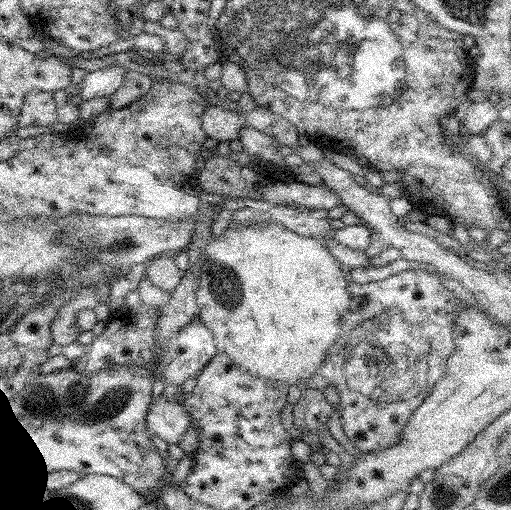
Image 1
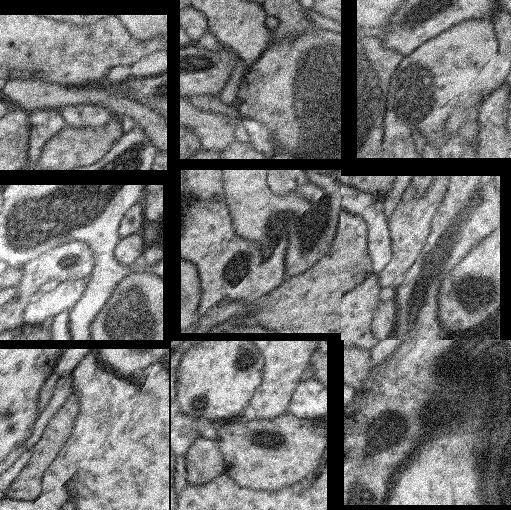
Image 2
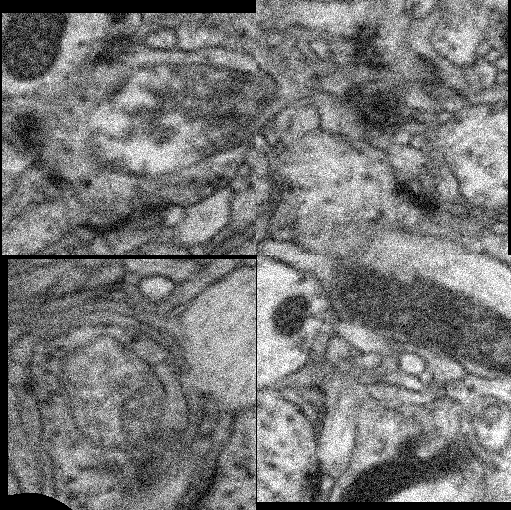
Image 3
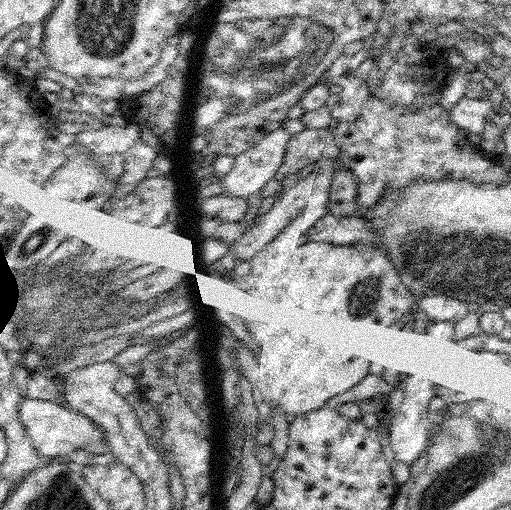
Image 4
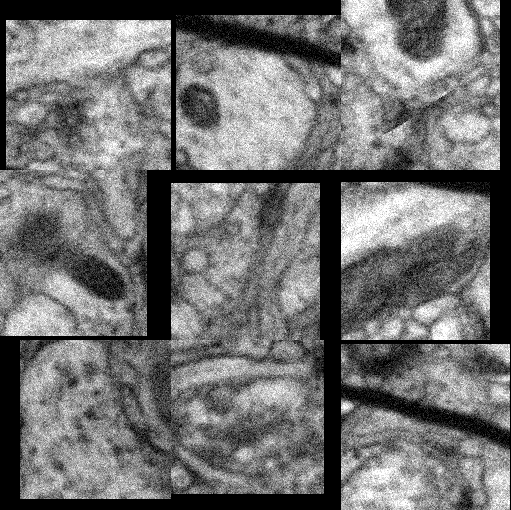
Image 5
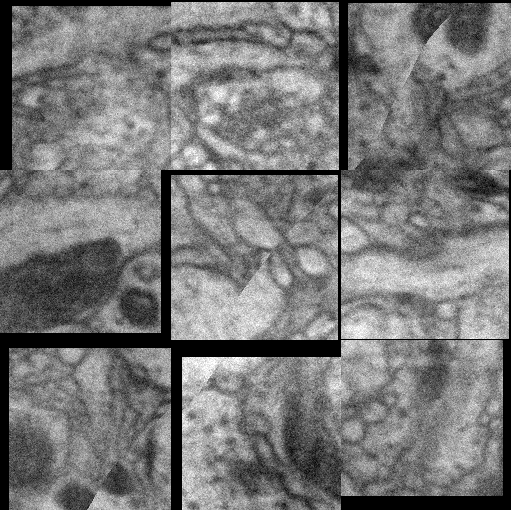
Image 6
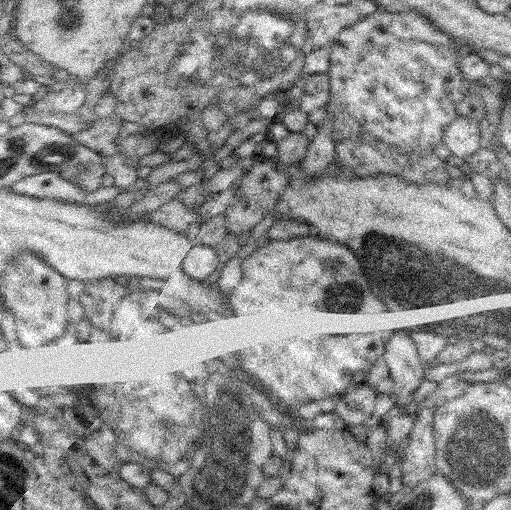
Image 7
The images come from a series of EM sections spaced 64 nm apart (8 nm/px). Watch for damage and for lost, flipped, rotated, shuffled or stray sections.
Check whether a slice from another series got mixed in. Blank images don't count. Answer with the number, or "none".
2

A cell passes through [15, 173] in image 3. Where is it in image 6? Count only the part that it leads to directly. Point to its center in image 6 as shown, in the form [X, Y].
[475, 128]

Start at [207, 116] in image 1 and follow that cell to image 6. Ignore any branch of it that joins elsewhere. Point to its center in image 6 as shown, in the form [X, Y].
[214, 215]

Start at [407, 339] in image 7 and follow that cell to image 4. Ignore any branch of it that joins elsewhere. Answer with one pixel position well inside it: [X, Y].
[407, 427]

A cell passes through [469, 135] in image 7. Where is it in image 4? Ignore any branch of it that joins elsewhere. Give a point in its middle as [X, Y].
[471, 114]

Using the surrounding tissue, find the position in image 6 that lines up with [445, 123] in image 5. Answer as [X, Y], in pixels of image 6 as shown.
[460, 130]

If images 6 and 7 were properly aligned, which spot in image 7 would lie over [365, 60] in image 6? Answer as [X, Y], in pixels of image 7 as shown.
[146, 6]

